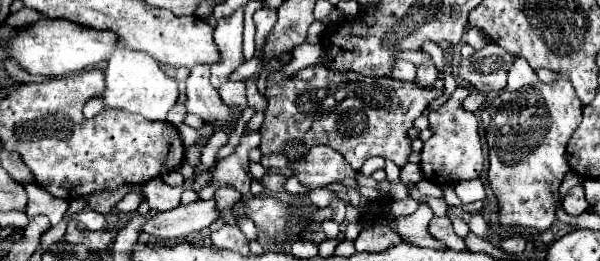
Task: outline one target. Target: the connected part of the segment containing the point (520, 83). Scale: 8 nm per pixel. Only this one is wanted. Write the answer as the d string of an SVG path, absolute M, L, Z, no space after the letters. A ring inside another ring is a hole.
M515 57L513 65L507 73L507 91L535 87L537 83L539 83L539 77L533 73L533 69L527 65L527 61L521 57Z

